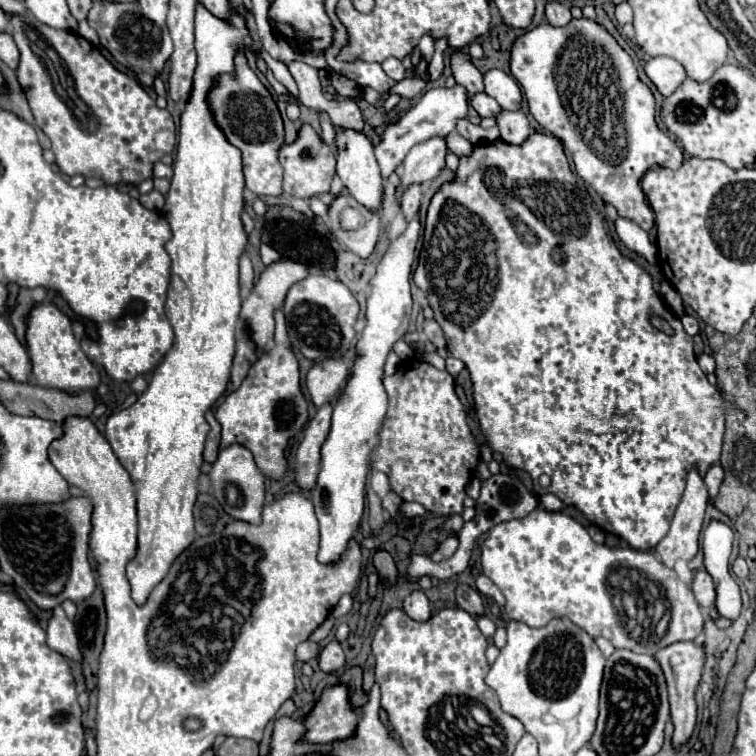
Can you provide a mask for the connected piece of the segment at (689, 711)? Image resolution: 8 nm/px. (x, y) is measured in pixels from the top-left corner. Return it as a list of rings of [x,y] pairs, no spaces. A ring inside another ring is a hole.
[[[694,640],[690,642],[682,642],[682,644],[670,644],[664,650],[660,650],[656,654],[666,682],[668,682],[668,694],[670,694],[670,710],[672,710],[672,724],[674,724],[674,734],[672,734],[672,746],[680,748],[684,746],[696,726],[696,688],[700,682],[700,674],[702,674],[702,666],[706,662],[706,654],[704,654],[704,646],[696,644]]]

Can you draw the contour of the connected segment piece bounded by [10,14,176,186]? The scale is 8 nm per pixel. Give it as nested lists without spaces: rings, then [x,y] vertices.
[[[12,14],[10,34],[20,50],[20,64],[16,68],[18,82],[32,108],[36,126],[52,142],[58,168],[68,176],[80,174],[84,178],[102,178],[108,186],[138,186],[152,178],[154,164],[176,146],[176,126],[170,112],[160,110],[136,78],[116,70],[96,46],[76,32],[56,30],[32,18],[32,14]]]

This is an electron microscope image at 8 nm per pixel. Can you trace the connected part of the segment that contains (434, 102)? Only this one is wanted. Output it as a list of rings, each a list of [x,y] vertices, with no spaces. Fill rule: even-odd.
[[[462,86],[426,90],[422,98],[404,116],[400,116],[400,120],[386,126],[382,142],[376,146],[376,158],[382,170],[382,178],[388,178],[398,168],[398,164],[404,160],[404,156],[410,152],[412,146],[426,142],[434,136],[450,134],[456,126],[456,120],[466,118],[466,112],[468,112],[468,94]]]

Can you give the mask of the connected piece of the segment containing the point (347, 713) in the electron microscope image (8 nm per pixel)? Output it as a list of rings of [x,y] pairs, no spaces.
[[[346,684],[326,686],[320,700],[304,716],[306,732],[302,740],[308,744],[330,744],[348,740],[356,734],[356,726],[362,714],[350,704],[350,692]]]

